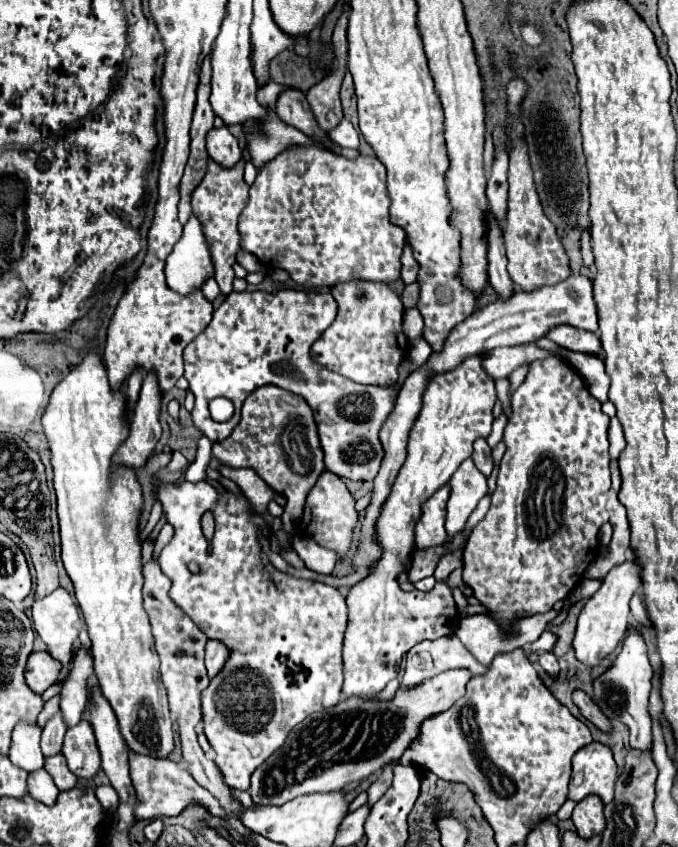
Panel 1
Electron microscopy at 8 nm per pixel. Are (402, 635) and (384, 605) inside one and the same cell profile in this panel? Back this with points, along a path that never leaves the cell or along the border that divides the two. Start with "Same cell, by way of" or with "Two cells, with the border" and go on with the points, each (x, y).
Same cell, by way of (384, 623)

